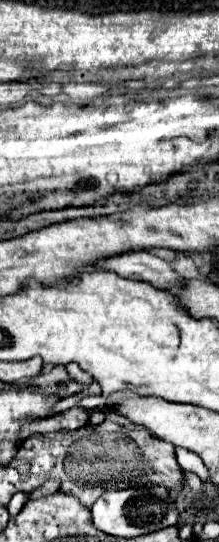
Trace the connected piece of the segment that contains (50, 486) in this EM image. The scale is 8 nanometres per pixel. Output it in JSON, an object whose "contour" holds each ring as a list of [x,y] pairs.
{"contour":[[[48,480],[43,484],[43,488],[37,488],[35,492],[29,494],[29,500],[37,500],[41,496],[47,496],[47,494],[53,494],[58,491],[61,482],[59,480]]]}

